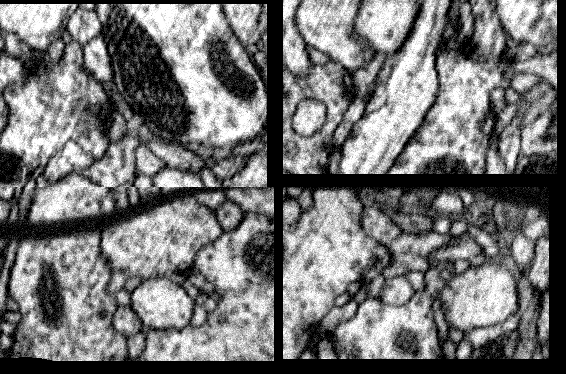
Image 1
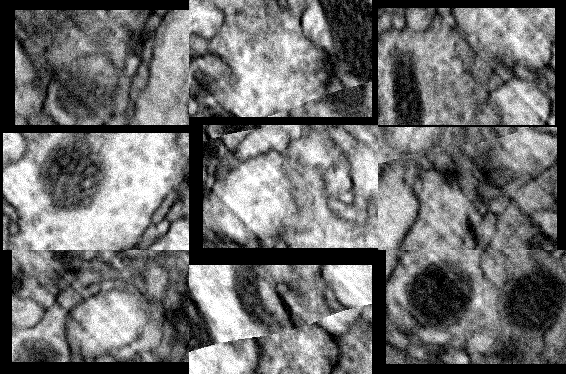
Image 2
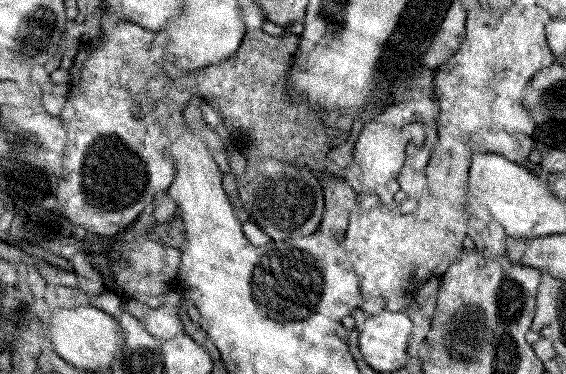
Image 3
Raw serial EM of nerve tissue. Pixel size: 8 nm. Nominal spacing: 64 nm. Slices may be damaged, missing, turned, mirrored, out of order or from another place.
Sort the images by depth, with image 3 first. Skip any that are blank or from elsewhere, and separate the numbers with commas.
3, 2, 1

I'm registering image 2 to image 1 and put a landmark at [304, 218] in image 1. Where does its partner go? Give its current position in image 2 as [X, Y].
[116, 137]

